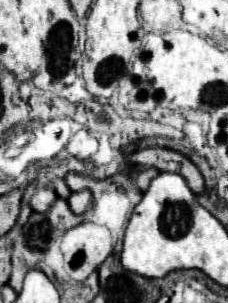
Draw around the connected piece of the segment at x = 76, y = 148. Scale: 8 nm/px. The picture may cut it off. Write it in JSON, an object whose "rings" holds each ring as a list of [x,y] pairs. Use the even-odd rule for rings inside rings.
{"rings":[[[86,129],[74,133],[66,145],[66,151],[76,159],[90,159],[92,153],[96,153],[96,149],[98,149],[98,141]]]}

